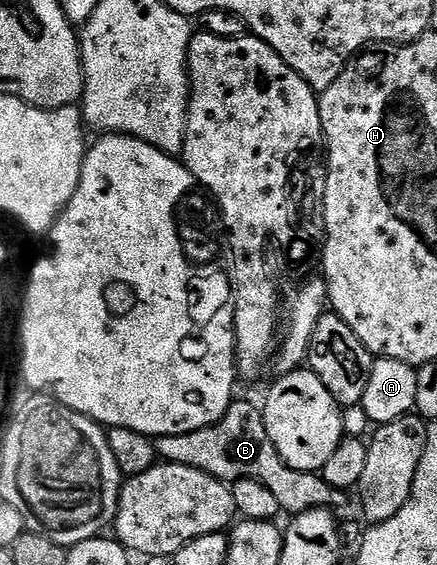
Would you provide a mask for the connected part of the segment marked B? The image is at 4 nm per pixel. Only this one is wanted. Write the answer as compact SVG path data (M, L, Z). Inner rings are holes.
M232 401L219 422L197 432L158 435L154 439L156 455L164 462L197 468L228 484L238 478L257 480L273 492L280 511L287 513L288 510L291 516L306 510L326 510L341 505L345 498L344 491L325 484L318 473L289 468L289 464L281 460L273 440L269 440L262 409L256 403L254 406L251 402L239 401Z

